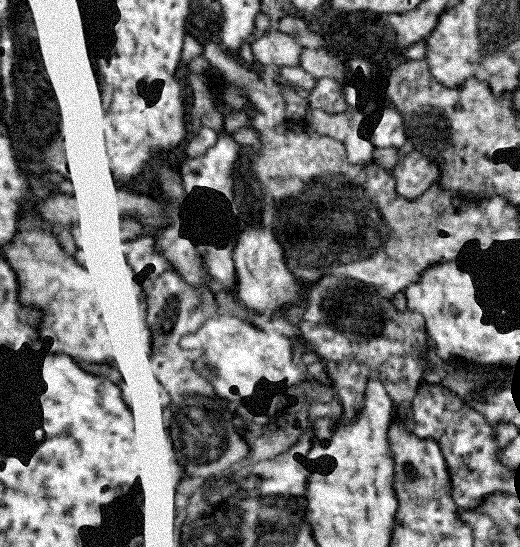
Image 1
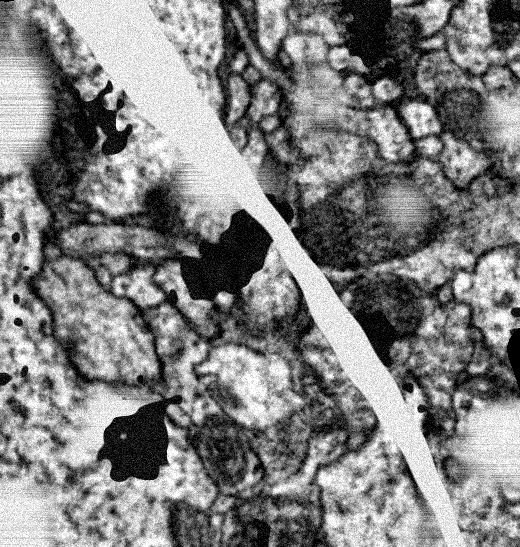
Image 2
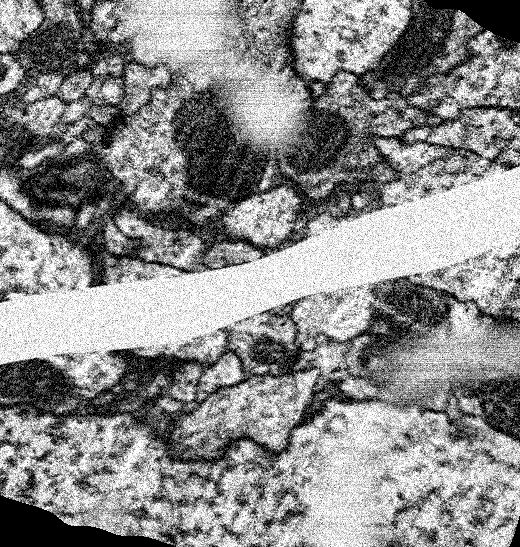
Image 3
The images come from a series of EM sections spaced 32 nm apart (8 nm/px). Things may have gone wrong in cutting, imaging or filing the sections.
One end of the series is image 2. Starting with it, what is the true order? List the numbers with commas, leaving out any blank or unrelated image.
2, 1, 3

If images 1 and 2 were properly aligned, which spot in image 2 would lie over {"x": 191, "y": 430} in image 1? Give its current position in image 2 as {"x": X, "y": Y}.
{"x": 216, "y": 452}

